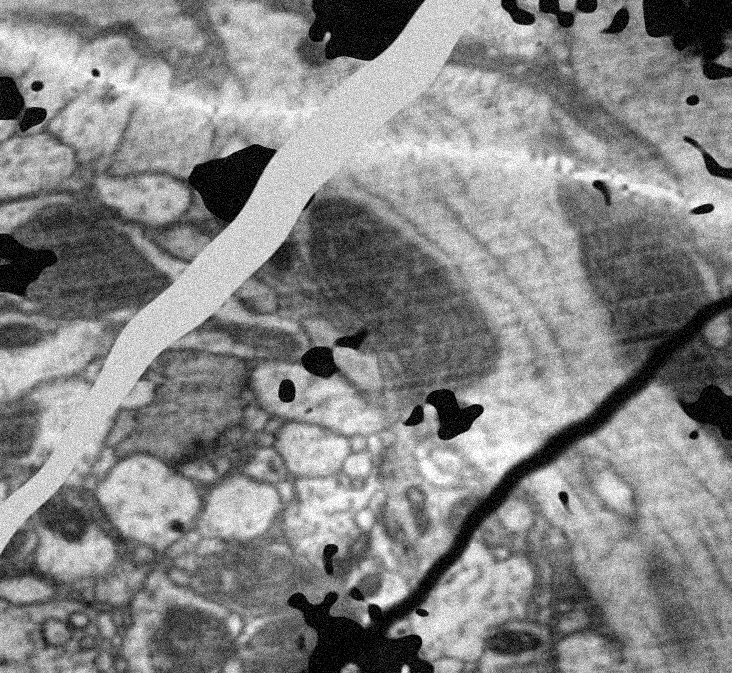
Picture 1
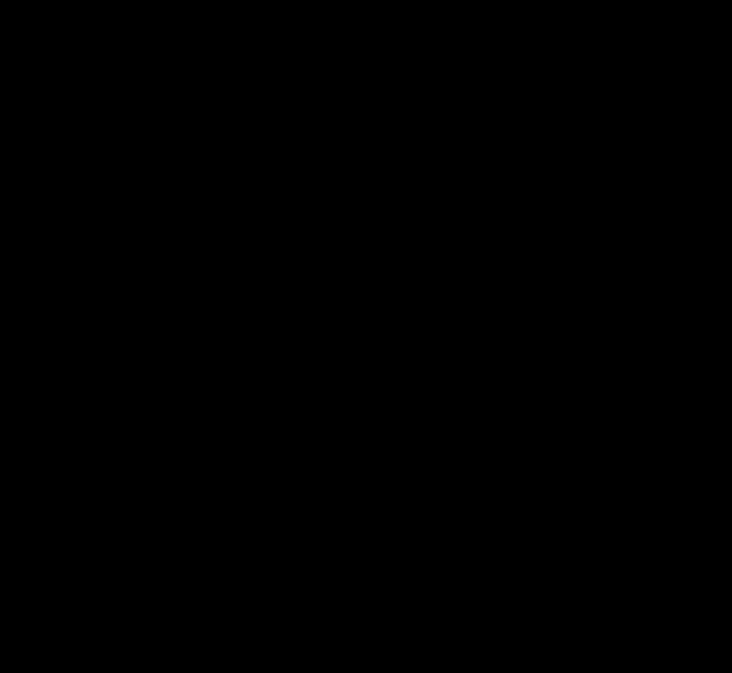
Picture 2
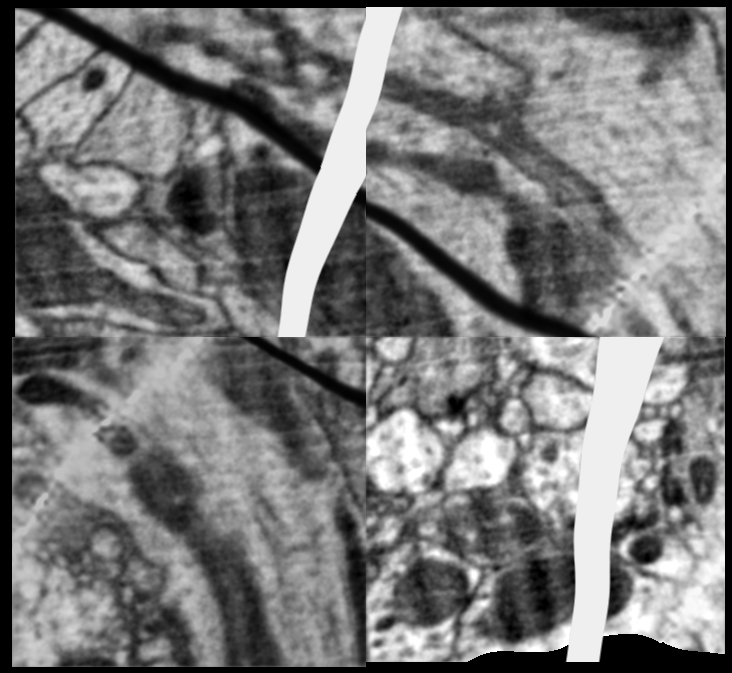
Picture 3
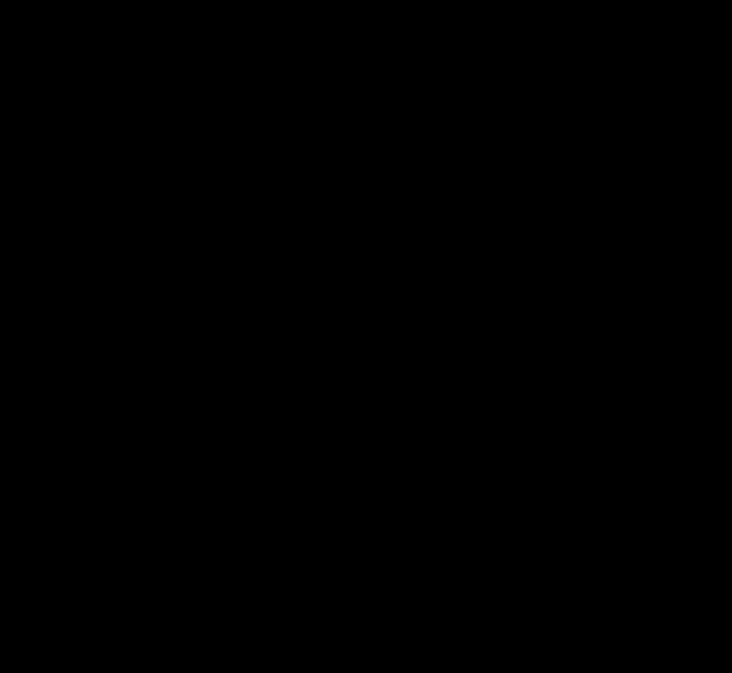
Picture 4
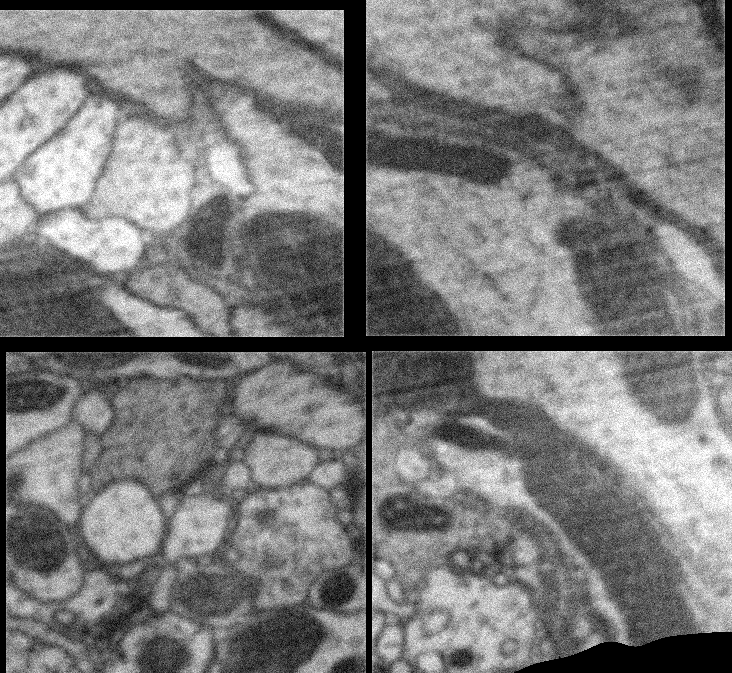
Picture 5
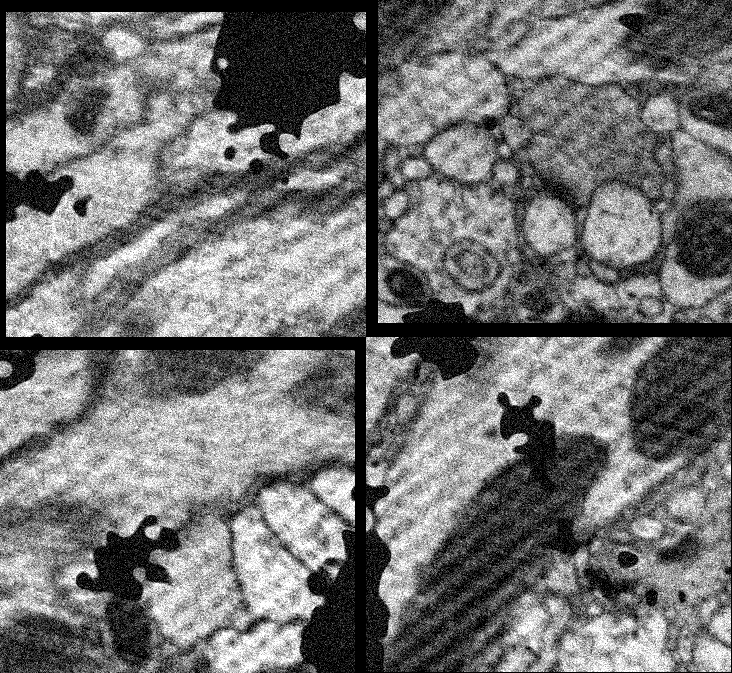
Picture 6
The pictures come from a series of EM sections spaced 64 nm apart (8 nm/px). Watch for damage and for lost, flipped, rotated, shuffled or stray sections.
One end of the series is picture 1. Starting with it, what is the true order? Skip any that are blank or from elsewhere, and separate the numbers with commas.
1, 3, 5, 6

